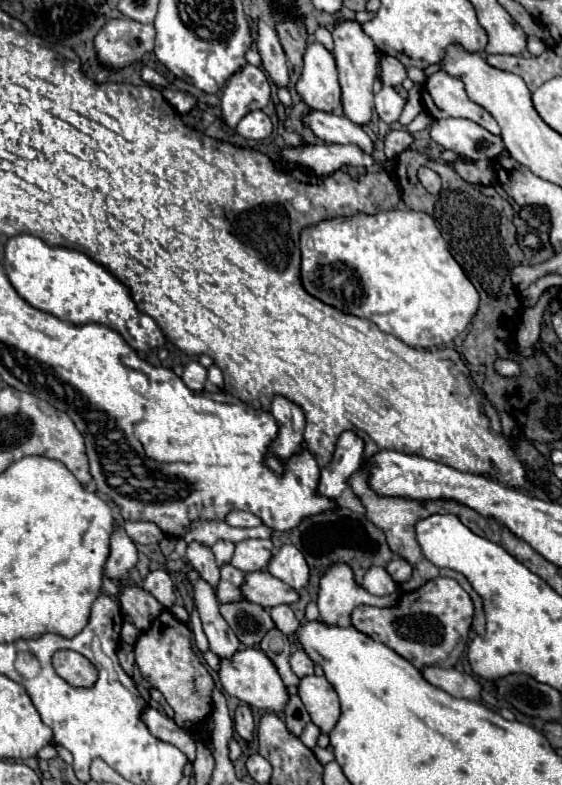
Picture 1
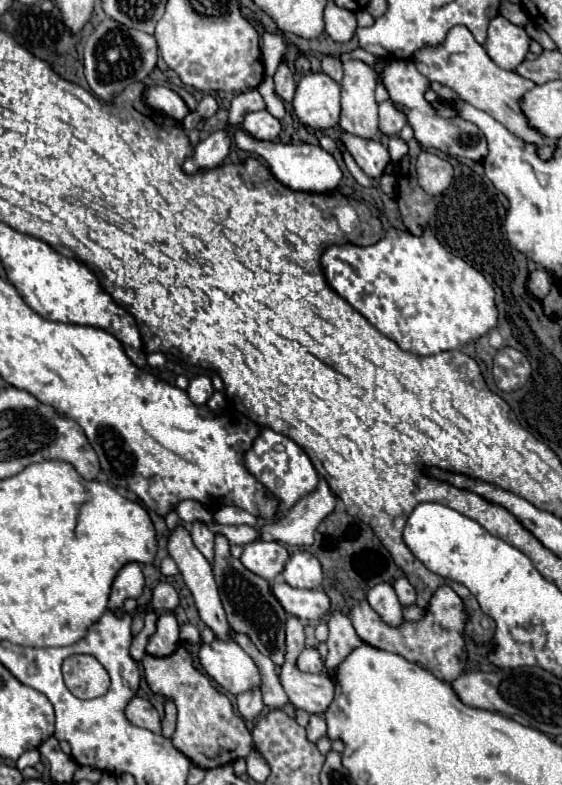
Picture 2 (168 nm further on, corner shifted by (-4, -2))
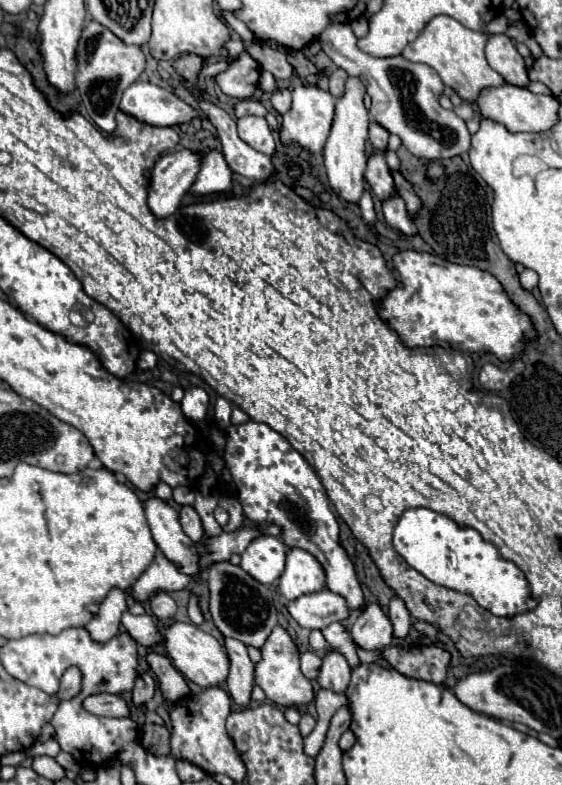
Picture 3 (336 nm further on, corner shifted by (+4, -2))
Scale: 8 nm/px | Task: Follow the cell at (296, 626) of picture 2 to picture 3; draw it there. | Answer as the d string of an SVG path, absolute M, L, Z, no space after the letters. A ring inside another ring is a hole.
M282 625L274 627L274 631L266 639L266 643L262 645L260 653L262 653L262 661L256 663L254 677L270 701L274 701L276 705L282 705L282 707L302 707L302 705L308 705L314 701L312 683L300 671L300 653L298 653L292 637L288 635L288 631Z

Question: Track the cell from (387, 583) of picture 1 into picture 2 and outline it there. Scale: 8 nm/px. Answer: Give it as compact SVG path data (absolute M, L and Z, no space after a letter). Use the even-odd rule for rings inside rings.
M380 583L380 585L372 587L368 591L368 603L380 615L380 619L386 625L398 627L404 621L404 617L402 617L402 605L400 605L400 601L398 601L392 585Z

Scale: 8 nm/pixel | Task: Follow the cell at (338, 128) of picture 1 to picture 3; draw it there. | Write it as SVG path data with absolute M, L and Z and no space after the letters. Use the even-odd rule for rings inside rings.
M372 153L372 155L368 157L368 165L366 165L364 177L366 177L366 181L370 183L372 193L374 193L378 199L386 199L388 195L396 193L396 187L394 187L392 175L390 175L390 169L388 169L386 159L384 159L382 153Z

